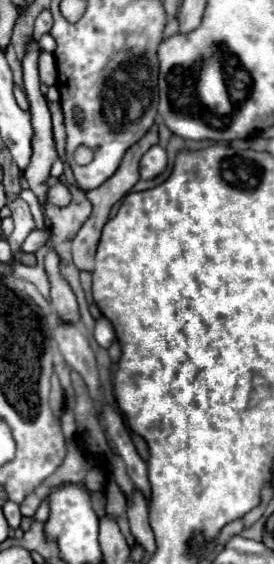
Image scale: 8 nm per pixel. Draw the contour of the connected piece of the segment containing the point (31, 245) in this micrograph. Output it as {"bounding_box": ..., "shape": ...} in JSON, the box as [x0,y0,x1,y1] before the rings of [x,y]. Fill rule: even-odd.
{"bounding_box":[22,229,52,253],"shape":[[[34,229],[30,235],[28,235],[28,239],[24,241],[24,245],[22,245],[22,251],[24,253],[34,253],[36,249],[40,249],[42,245],[46,245],[48,241],[50,241],[50,235],[52,235],[52,229]]]}

